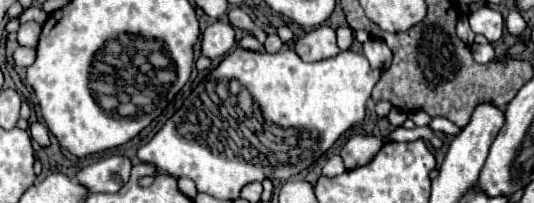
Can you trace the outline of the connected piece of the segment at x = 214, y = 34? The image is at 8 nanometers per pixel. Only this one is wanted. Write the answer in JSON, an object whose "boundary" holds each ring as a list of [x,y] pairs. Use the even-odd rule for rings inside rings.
{"boundary":[[[215,21],[203,31],[201,39],[201,55],[209,59],[223,57],[227,51],[235,47],[235,29],[229,23]]]}

